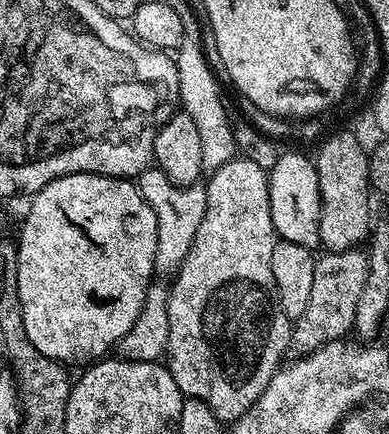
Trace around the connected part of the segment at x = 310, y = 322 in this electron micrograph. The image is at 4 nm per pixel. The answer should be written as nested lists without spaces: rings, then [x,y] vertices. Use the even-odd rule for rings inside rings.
[[[362,250],[349,252],[326,252],[314,262],[312,278],[312,298],[308,301],[308,310],[292,328],[292,348],[295,353],[314,352],[333,340],[343,339],[354,326],[356,302],[364,294],[364,282],[368,278],[369,255]]]

